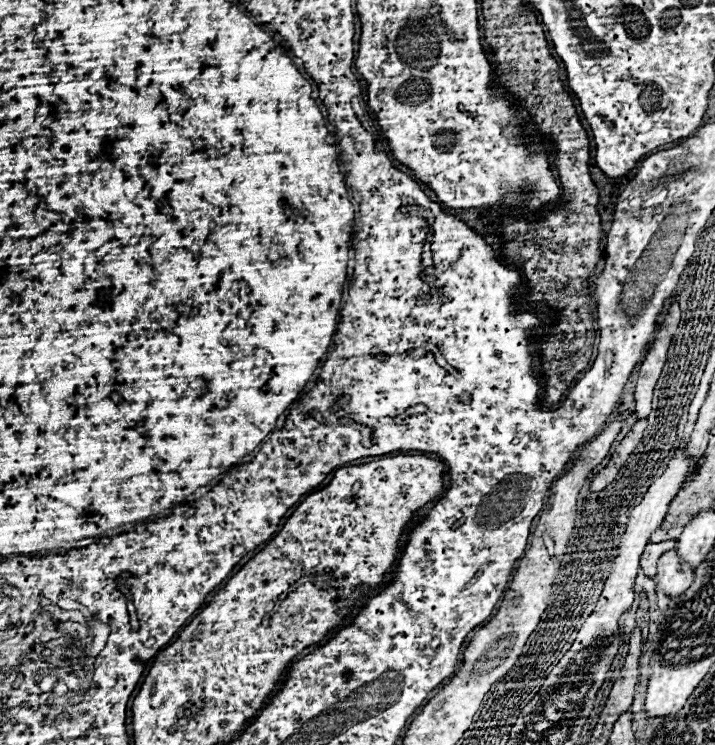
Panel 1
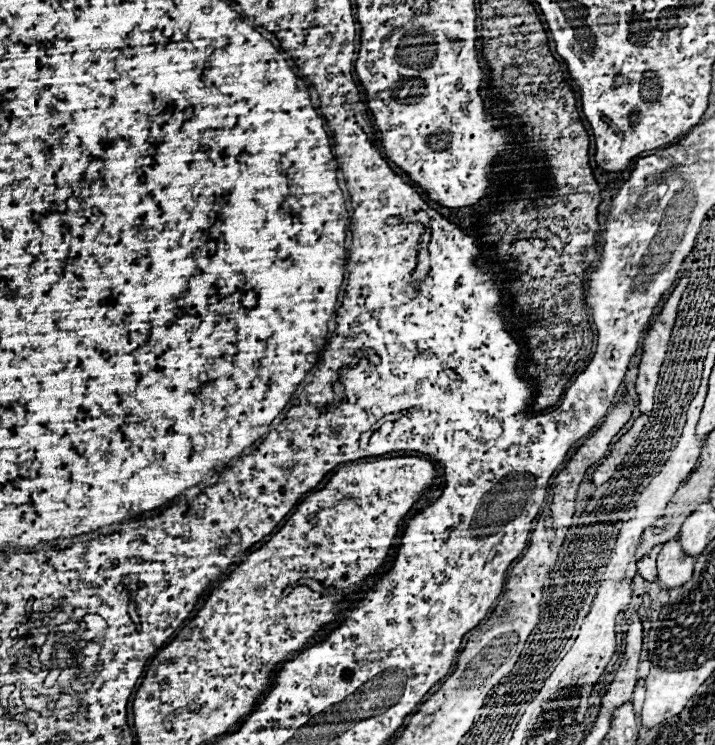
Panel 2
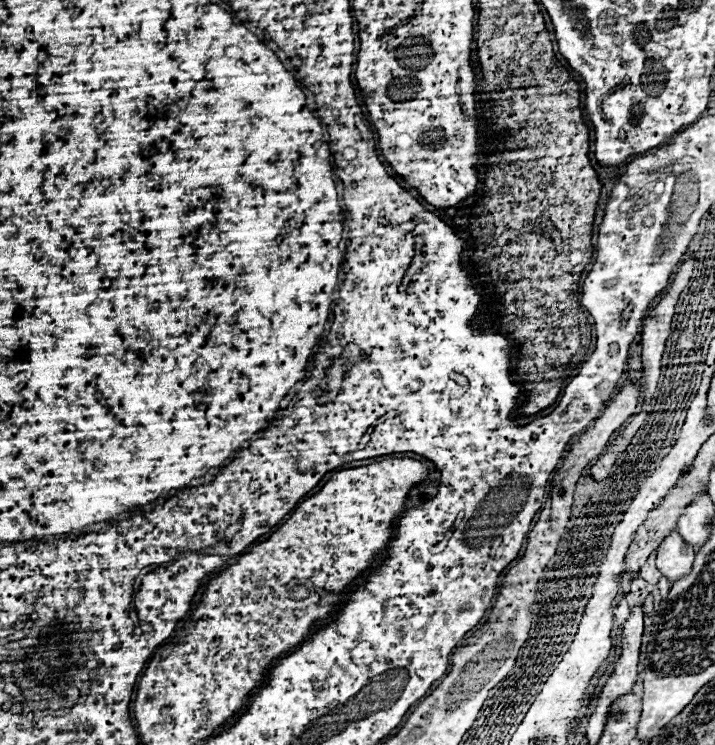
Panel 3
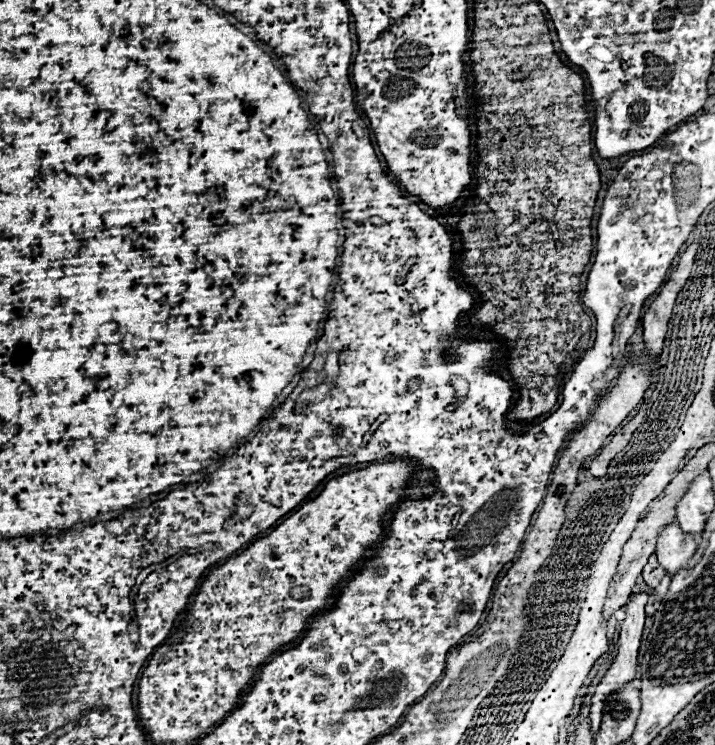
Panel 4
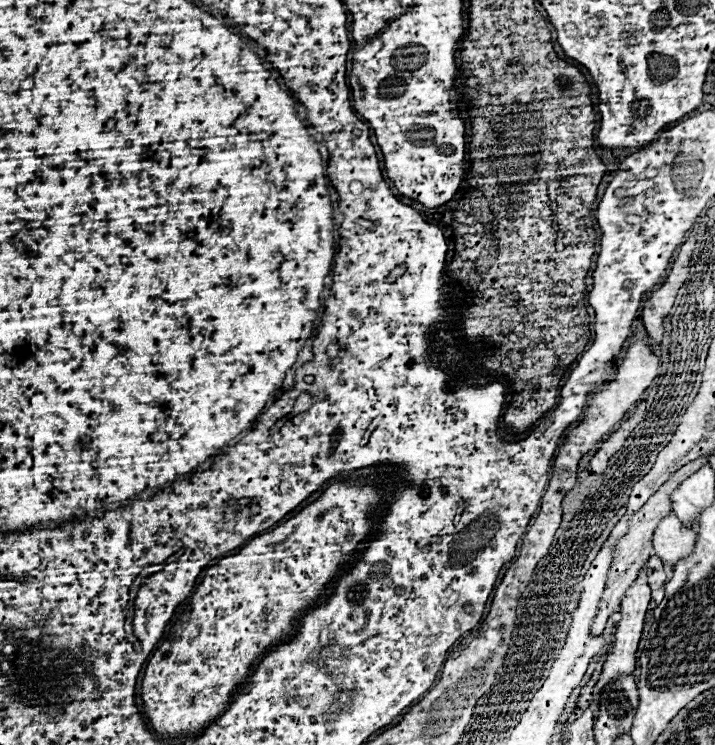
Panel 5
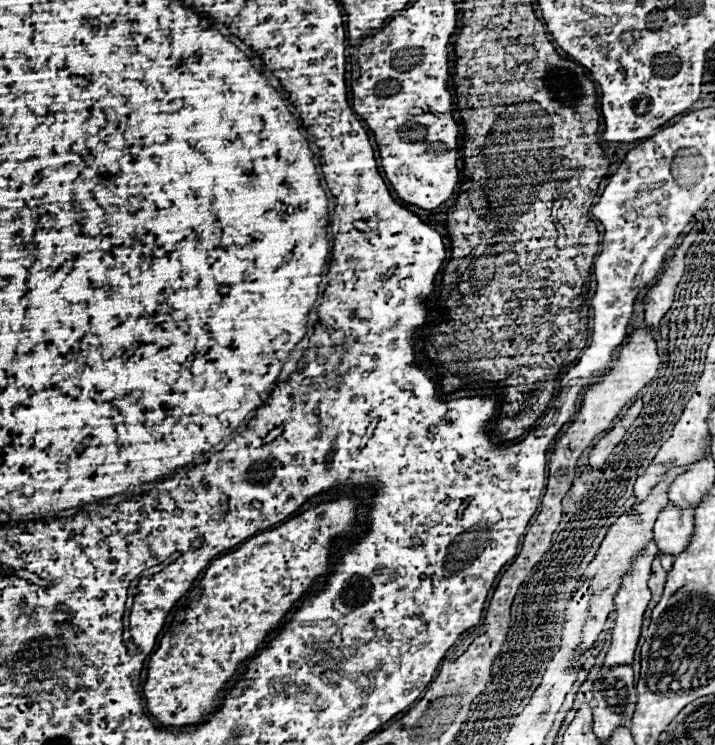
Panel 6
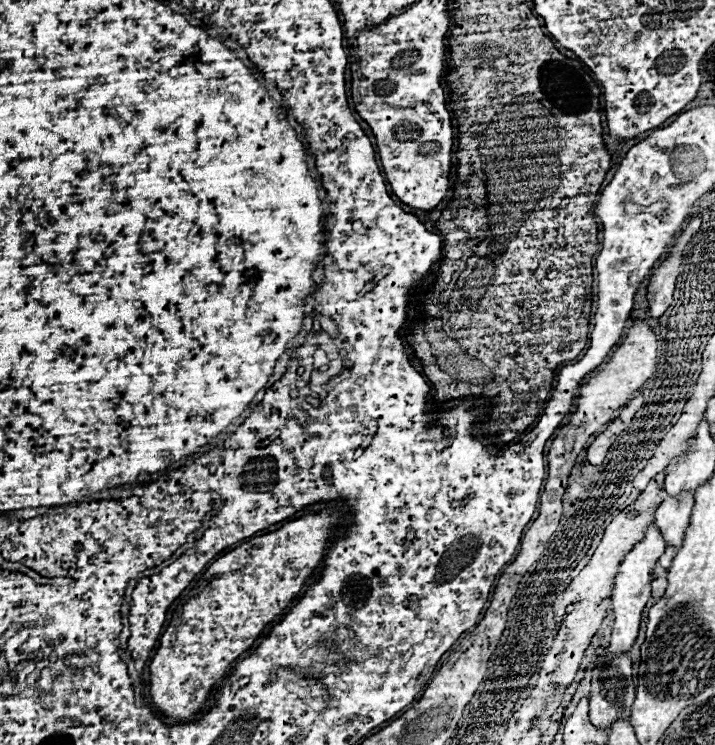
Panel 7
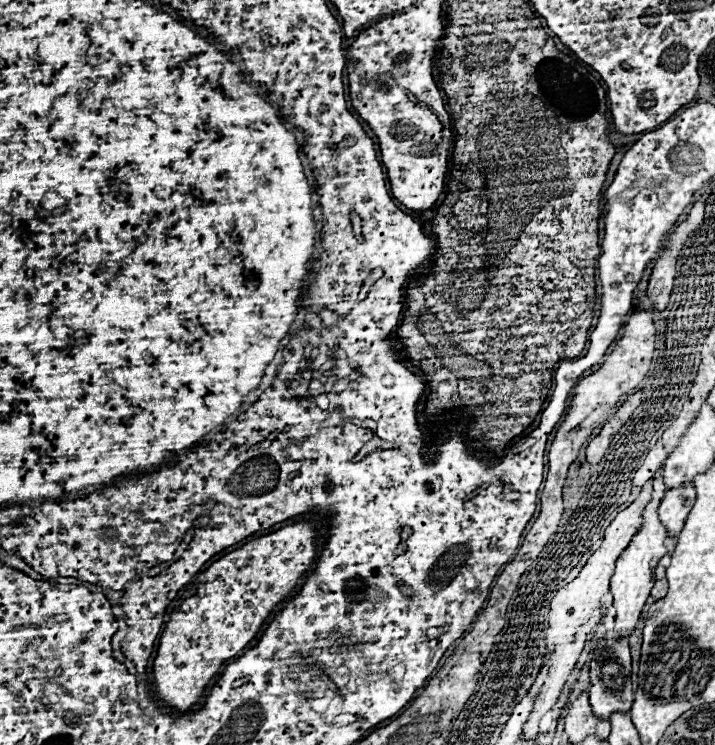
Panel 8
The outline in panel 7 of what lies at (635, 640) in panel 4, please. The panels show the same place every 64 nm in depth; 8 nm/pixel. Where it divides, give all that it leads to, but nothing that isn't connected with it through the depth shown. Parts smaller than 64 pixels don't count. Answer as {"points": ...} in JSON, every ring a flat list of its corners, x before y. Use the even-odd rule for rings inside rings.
{"points":[[652,522,650,528,646,530,646,536,622,560,622,566,618,570,618,576,614,578,614,588,612,588,612,602,614,602,616,624,614,624,612,640,610,640,610,654,628,652,632,648,632,644,634,644,634,640,638,636,642,610,644,610,644,606,646,606,646,602,650,598,650,582,652,582,654,566,656,566,658,558,664,554,664,548,666,548,666,542,664,542,658,526]]}

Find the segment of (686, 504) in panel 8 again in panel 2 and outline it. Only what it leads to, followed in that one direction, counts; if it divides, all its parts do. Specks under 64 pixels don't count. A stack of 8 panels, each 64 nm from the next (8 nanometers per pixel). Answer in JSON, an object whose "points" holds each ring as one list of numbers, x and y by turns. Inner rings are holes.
{"points":[[678,538,668,540,658,554,658,580,666,584,668,590,686,584,692,578,694,558,682,552]]}

